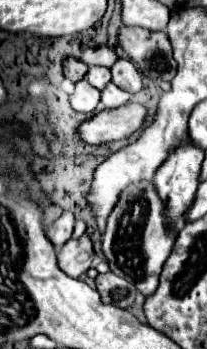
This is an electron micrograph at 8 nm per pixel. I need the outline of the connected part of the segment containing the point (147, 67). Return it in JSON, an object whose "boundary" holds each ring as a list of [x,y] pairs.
{"boundary":[[[121,26],[117,42],[137,66],[137,70],[141,70],[147,78],[167,82],[175,78],[177,66],[165,32],[151,32],[137,26]]]}

